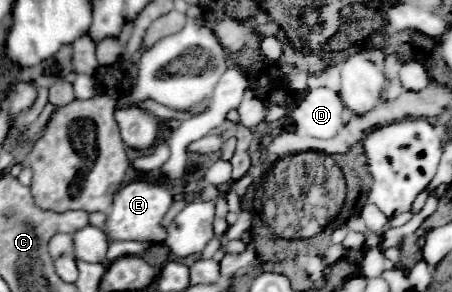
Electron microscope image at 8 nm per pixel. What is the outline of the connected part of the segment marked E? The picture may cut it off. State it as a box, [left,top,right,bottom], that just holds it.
[105,180,173,242]

